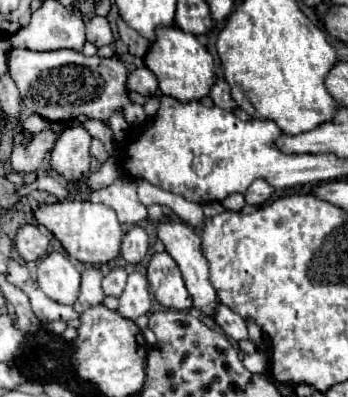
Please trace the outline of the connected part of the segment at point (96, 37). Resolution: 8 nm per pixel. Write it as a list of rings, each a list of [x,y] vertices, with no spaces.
[[[93,16],[87,22],[87,40],[93,42],[97,48],[105,46],[105,44],[113,44],[113,32],[111,32],[111,26],[109,26],[107,18]]]

